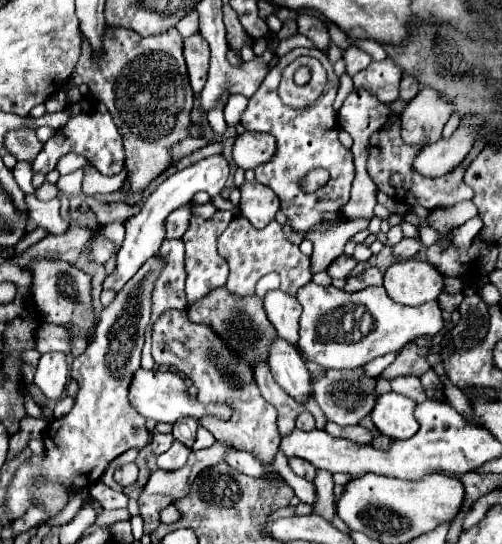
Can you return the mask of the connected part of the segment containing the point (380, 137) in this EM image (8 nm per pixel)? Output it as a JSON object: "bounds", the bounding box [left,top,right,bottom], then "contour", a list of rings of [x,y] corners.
{"bounds":[368,120,474,210],"contour":[[[398,120],[386,122],[378,132],[374,132],[368,142],[368,154],[370,154],[368,156],[368,174],[374,180],[378,192],[384,192],[392,200],[398,198],[402,202],[408,202],[410,198],[414,198],[414,204],[420,204],[428,210],[442,208],[442,206],[454,206],[462,200],[470,200],[474,196],[474,192],[470,186],[466,186],[462,182],[462,176],[468,166],[458,164],[454,170],[450,170],[444,176],[424,178],[422,174],[418,174],[412,168],[412,162],[422,152],[422,148],[424,148],[424,144],[414,144],[414,146],[404,144],[404,140],[400,138],[400,122]]]}

